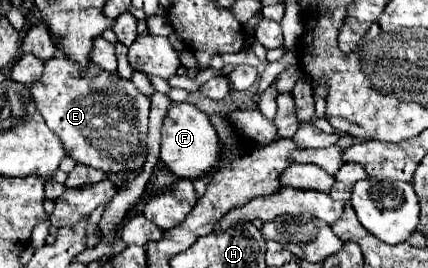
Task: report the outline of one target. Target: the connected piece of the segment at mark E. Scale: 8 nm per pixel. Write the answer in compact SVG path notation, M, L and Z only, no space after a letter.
M60 53L44 63L42 79L28 85L28 91L36 109L76 163L106 173L130 173L144 165L150 99L136 91L132 81L104 73L96 63L90 63L88 71L82 73L76 63Z

